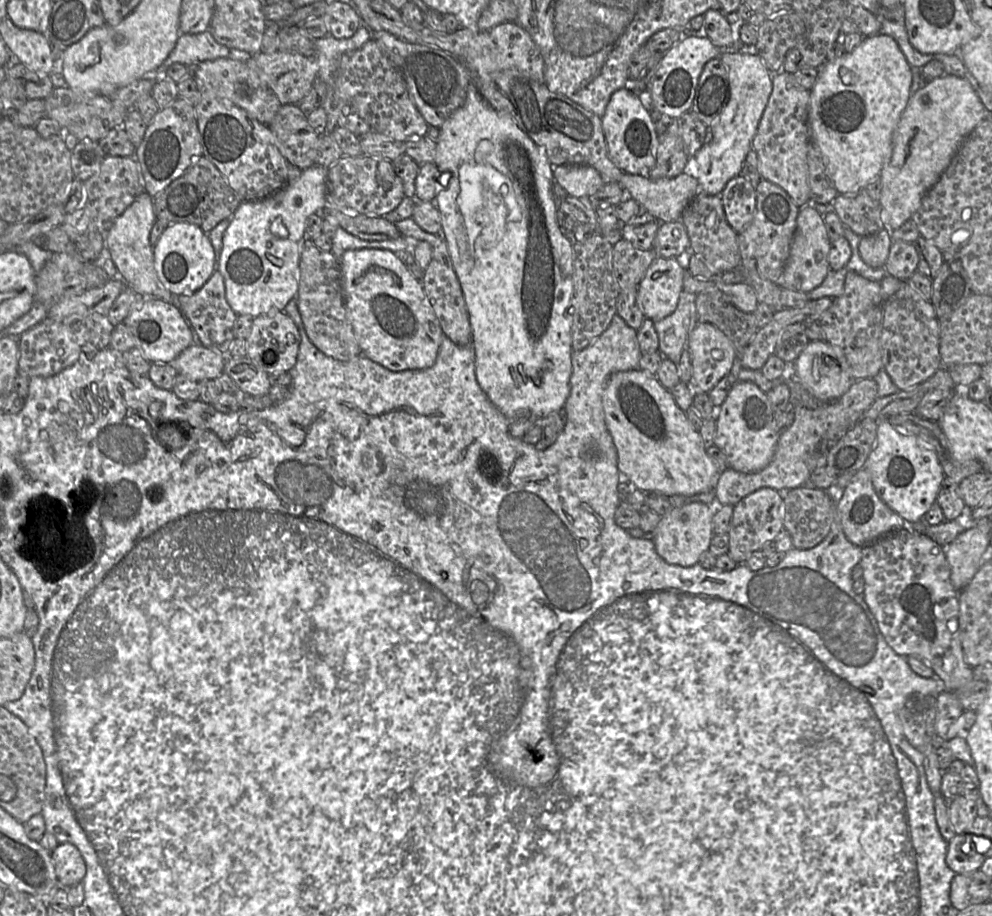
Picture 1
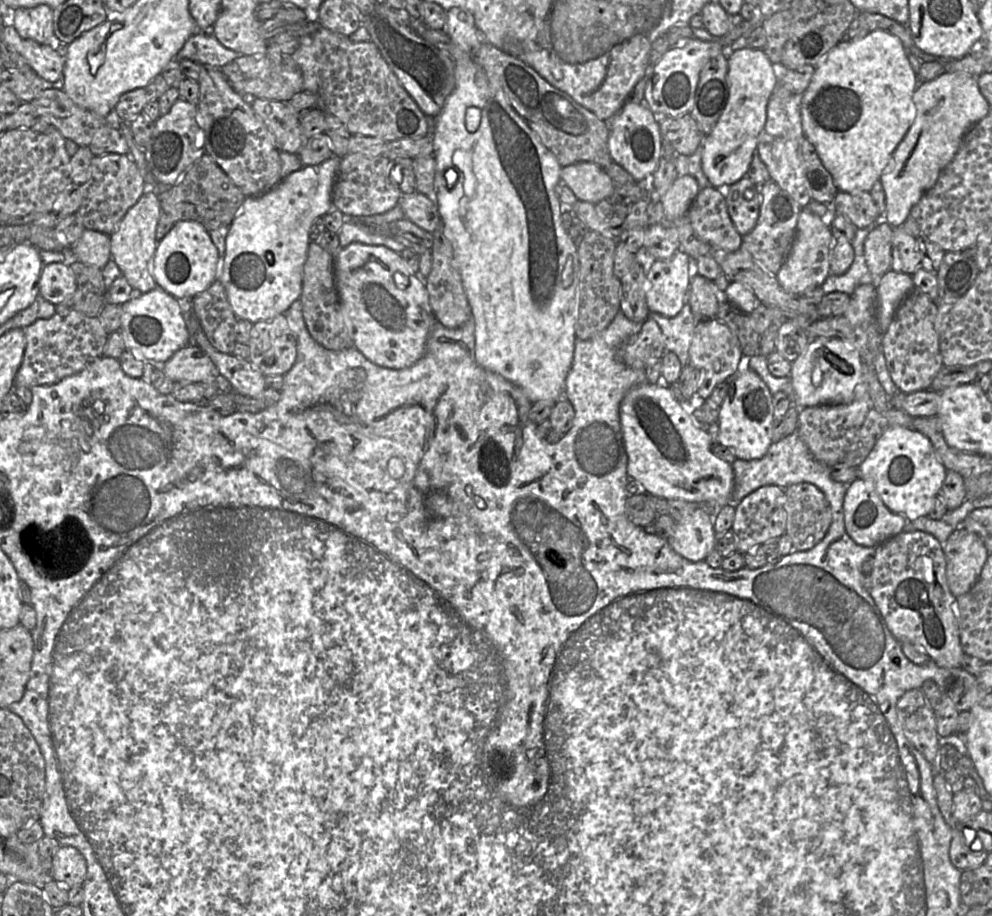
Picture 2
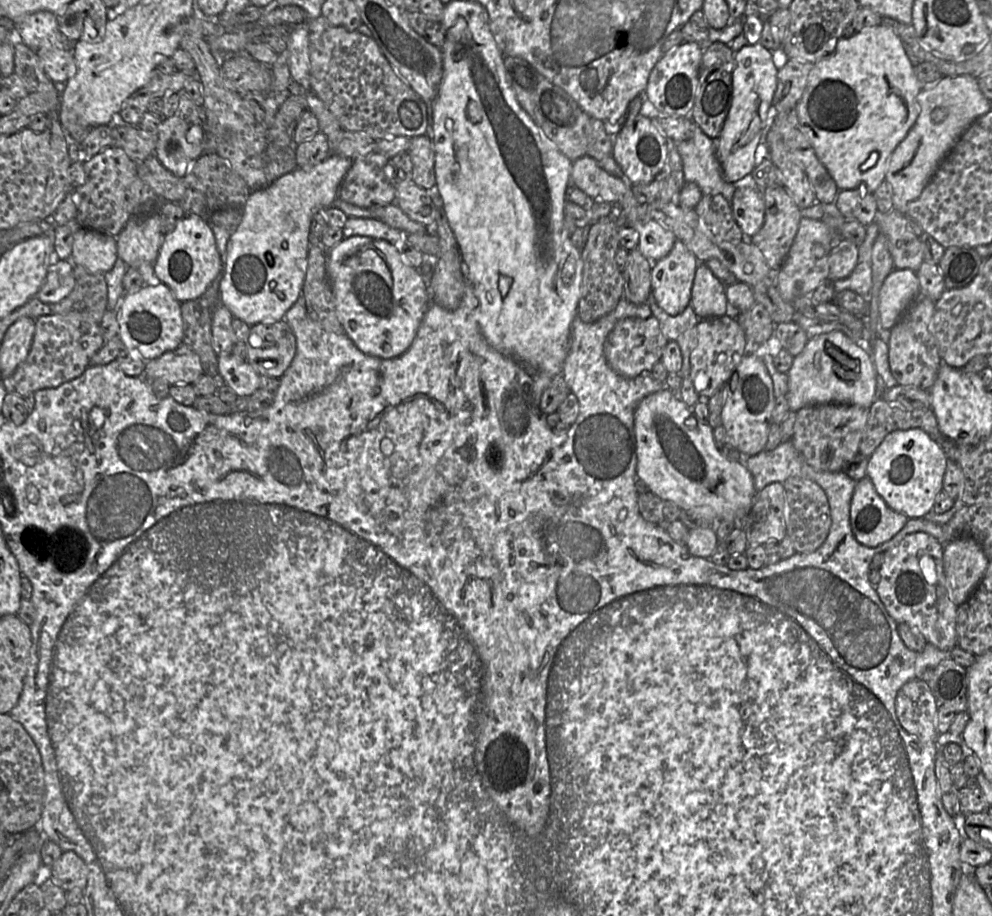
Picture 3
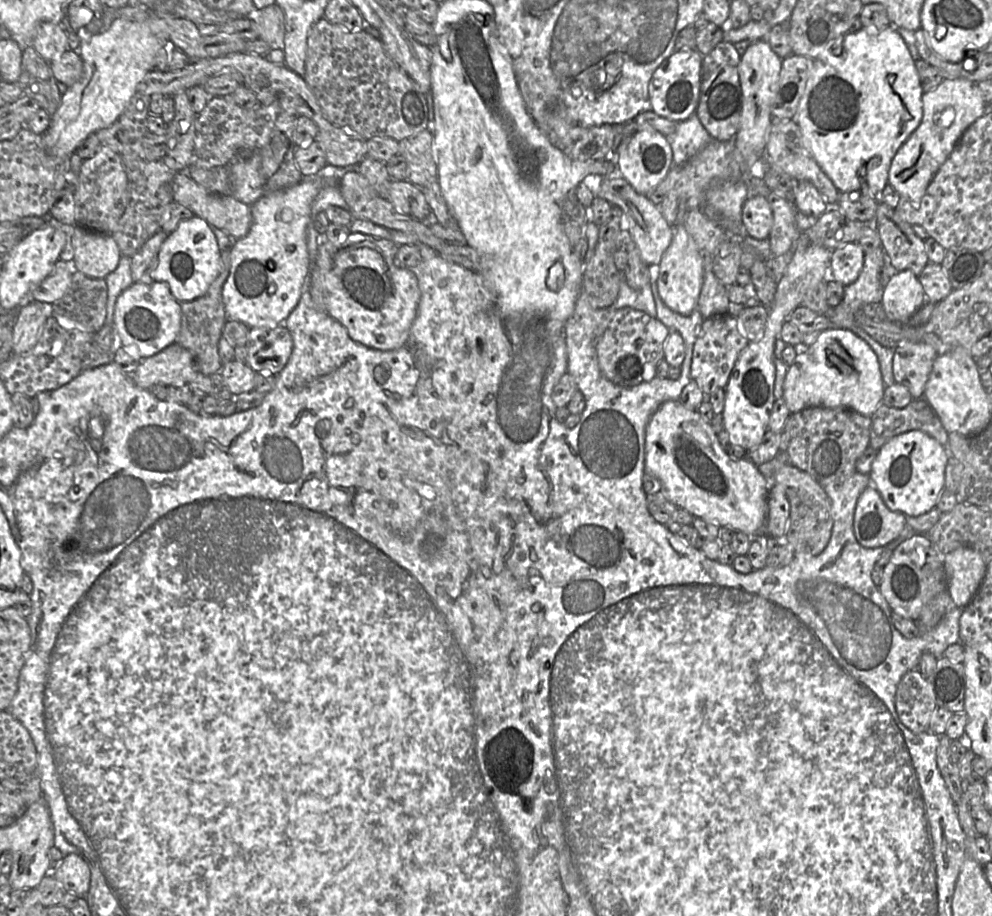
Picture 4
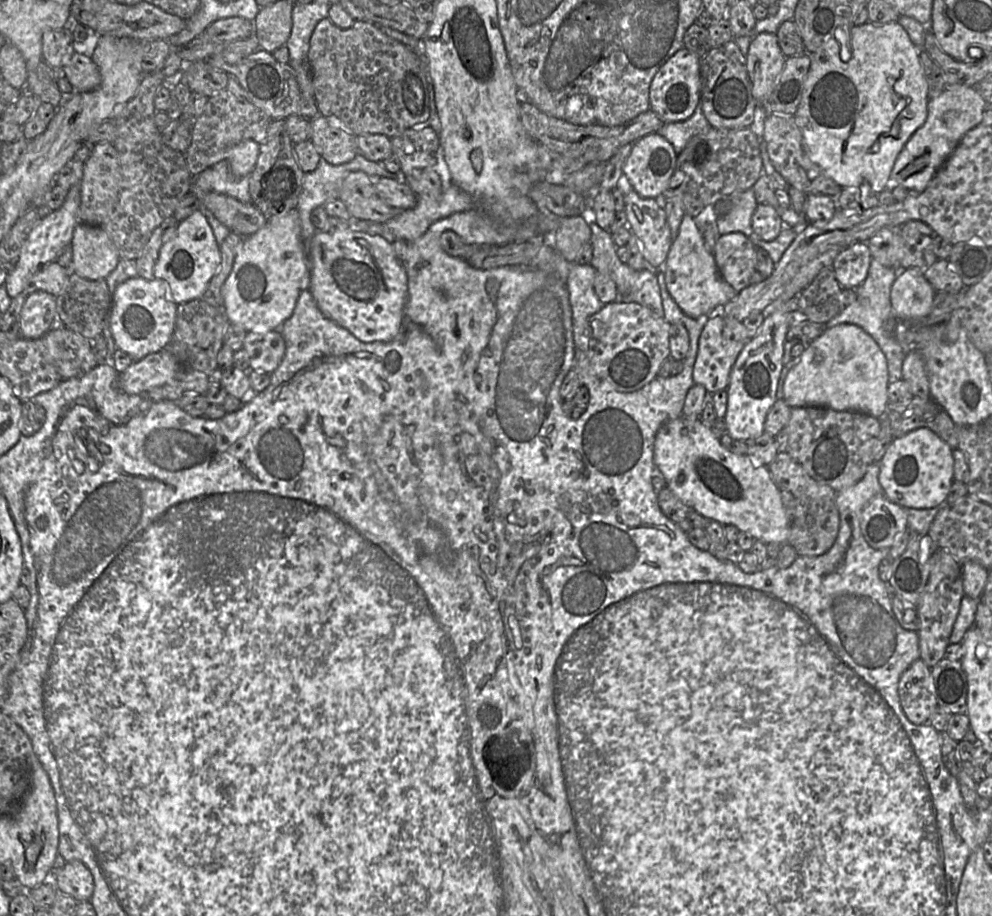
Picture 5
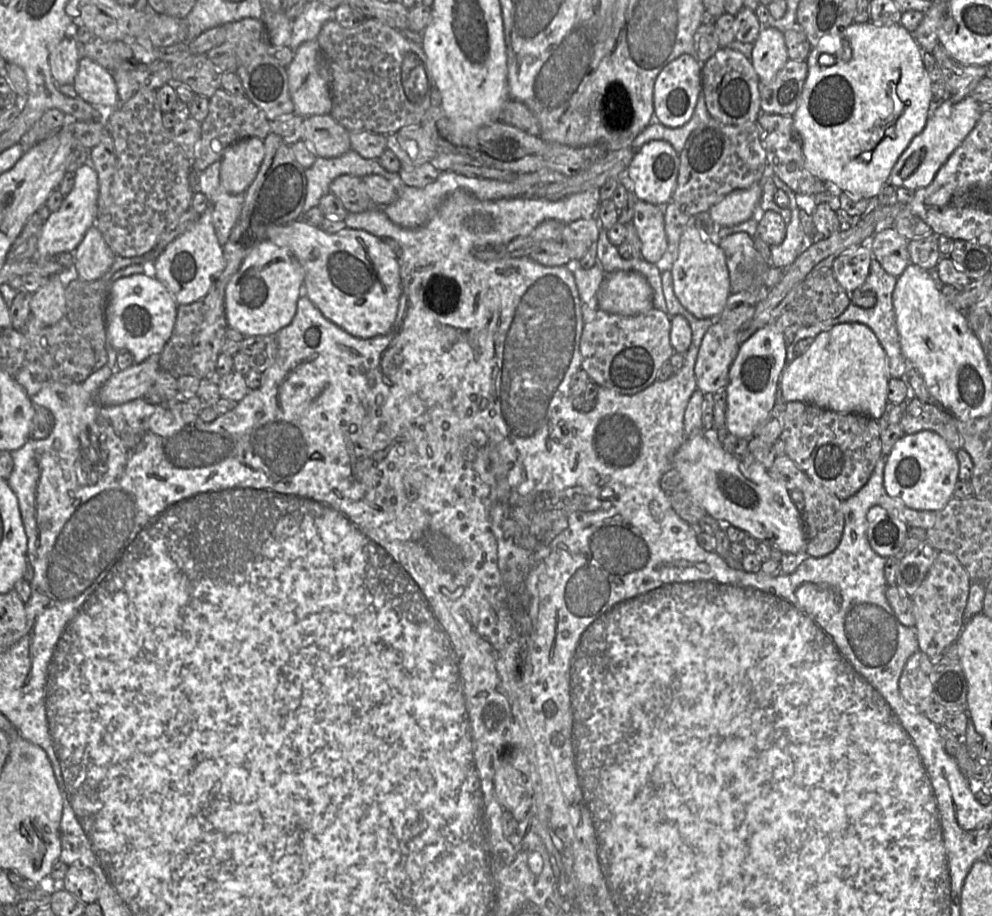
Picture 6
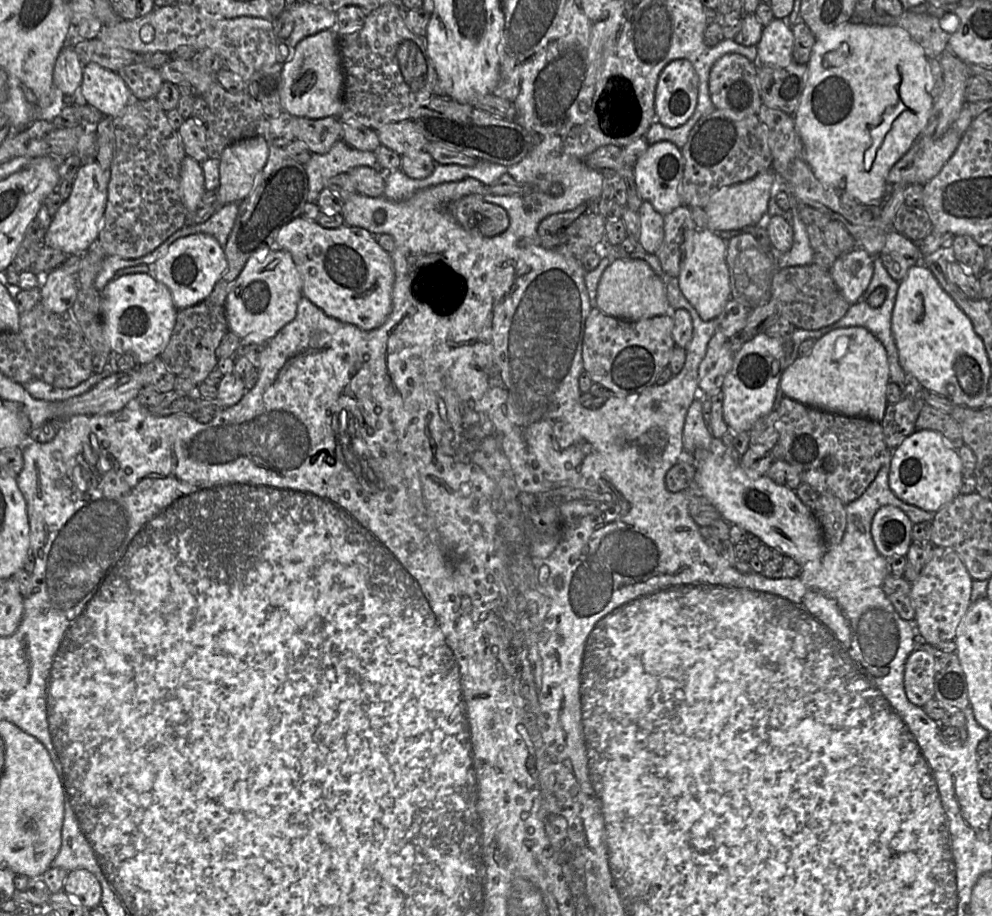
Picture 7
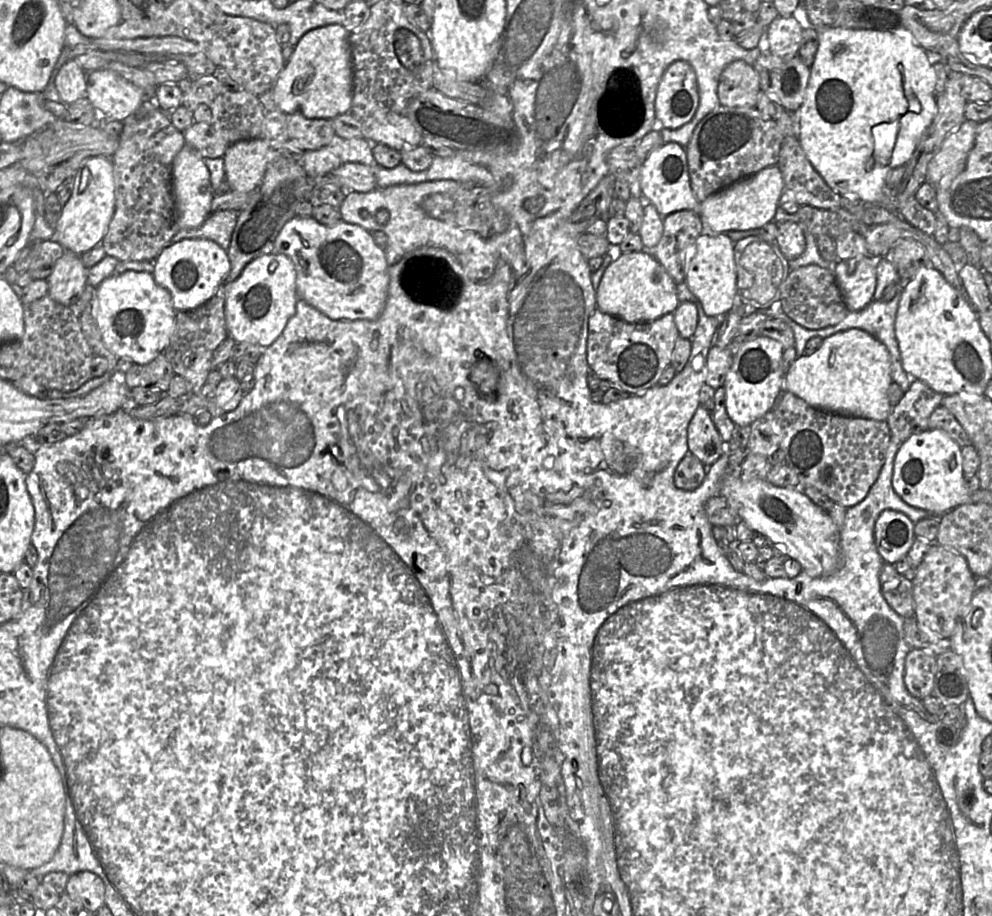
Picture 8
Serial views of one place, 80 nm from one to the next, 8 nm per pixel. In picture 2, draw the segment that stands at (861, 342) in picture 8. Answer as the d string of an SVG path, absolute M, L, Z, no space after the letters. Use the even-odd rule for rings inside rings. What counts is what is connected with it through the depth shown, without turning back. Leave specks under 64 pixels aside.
M837 337L811 338L803 353L792 362L792 404L799 409L820 404L849 403L855 399L855 388L863 382L862 360L849 342Z

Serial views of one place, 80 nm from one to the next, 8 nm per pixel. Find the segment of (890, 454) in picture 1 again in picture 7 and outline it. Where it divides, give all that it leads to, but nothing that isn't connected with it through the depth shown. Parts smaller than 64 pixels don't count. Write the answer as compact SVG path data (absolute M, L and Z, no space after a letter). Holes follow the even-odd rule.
M916 430L892 452L889 487L903 502L935 513L960 495L963 482L961 458L940 432Z

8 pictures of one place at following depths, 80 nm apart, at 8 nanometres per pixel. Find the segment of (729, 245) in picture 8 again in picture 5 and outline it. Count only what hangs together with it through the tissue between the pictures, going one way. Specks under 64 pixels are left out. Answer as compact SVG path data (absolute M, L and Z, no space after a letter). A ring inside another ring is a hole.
M685 213L677 236L674 238L665 260L665 283L672 298L691 318L717 314L737 292L721 276L713 252L706 247L704 237L695 219Z

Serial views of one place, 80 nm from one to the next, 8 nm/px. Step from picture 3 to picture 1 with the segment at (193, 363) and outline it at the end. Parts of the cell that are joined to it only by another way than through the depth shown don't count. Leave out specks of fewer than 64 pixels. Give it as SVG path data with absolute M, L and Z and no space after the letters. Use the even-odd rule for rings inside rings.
M194 343L170 364L188 378L199 382L215 380L224 373L226 356L223 356L199 343Z

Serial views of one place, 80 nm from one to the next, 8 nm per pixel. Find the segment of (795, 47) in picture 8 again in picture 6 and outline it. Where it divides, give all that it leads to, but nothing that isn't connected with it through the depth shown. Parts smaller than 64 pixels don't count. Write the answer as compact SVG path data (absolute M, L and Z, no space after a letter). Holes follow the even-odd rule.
M764 26L754 42L750 58L760 85L770 83L789 59L784 33L777 28Z

